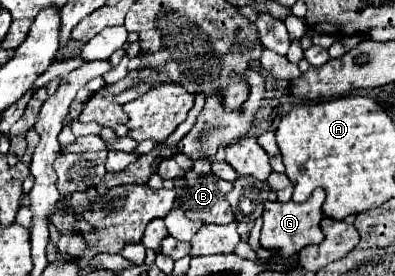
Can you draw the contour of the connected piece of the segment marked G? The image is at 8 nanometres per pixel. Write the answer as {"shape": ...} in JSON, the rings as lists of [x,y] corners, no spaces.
{"shape":[[[314,189],[314,195],[308,197],[304,203],[278,203],[278,201],[266,201],[264,213],[262,213],[262,235],[260,245],[268,251],[276,251],[280,257],[288,259],[296,253],[300,253],[306,245],[318,245],[324,239],[324,233],[320,231],[322,221],[322,203],[326,193],[322,189]]]}

